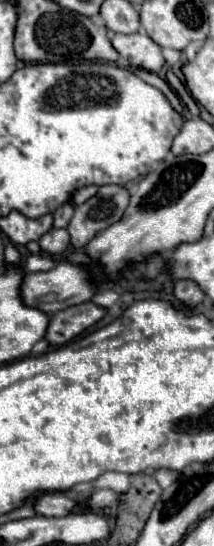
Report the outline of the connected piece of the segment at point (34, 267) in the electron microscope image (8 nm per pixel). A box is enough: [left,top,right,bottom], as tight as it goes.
[24,255,54,273]

